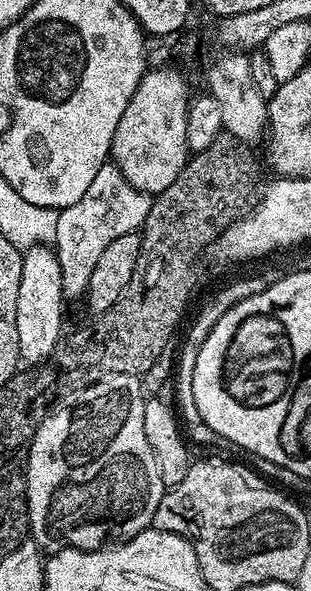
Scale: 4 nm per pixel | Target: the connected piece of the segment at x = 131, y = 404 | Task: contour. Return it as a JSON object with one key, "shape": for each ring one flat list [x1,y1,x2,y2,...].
{"shape":[[105,376,101,382,97,382,79,393,74,402,59,407,63,408,57,409,56,412,52,411,41,422,41,426,31,443,29,458,27,459,27,509,31,523,30,539,38,544,40,549,46,550,48,553,60,552,66,548,90,550,104,547,112,538,136,536,137,533,152,527,155,511,161,502,165,489,161,482,161,470,157,470,157,458,153,458,149,438,145,438,145,391,140,377]]}

